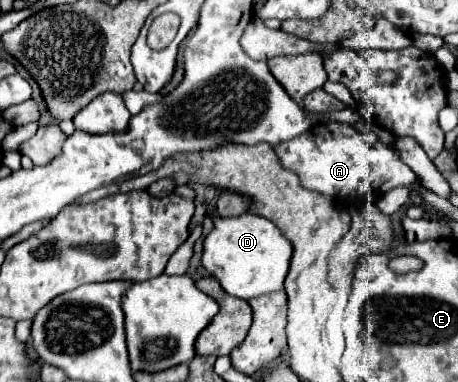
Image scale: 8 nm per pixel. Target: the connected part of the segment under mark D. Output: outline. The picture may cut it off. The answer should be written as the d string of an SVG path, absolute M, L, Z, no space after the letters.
M241 214L231 218L215 218L213 230L203 240L201 264L215 276L229 296L249 300L253 296L283 290L283 280L291 262L291 242L281 234L281 230L263 216Z

